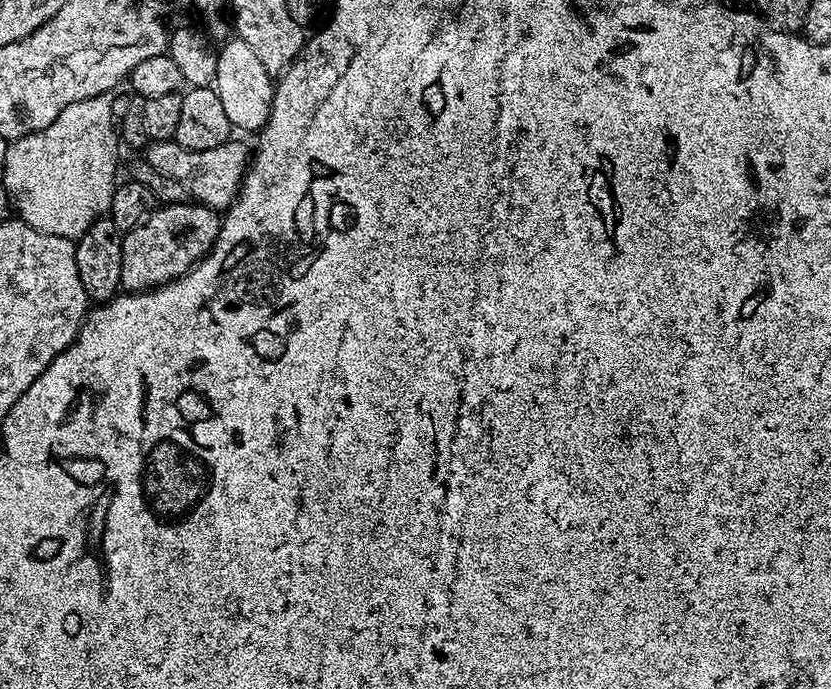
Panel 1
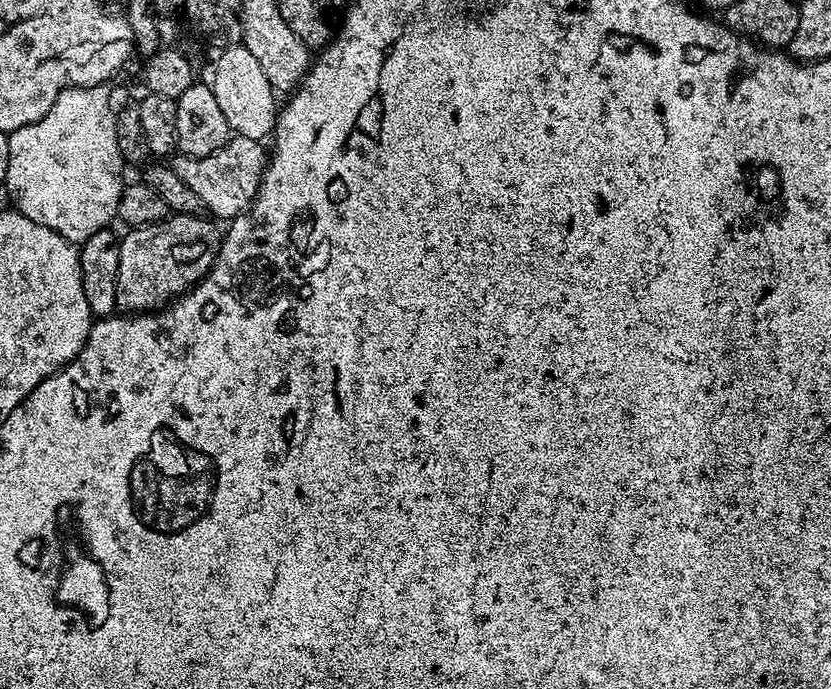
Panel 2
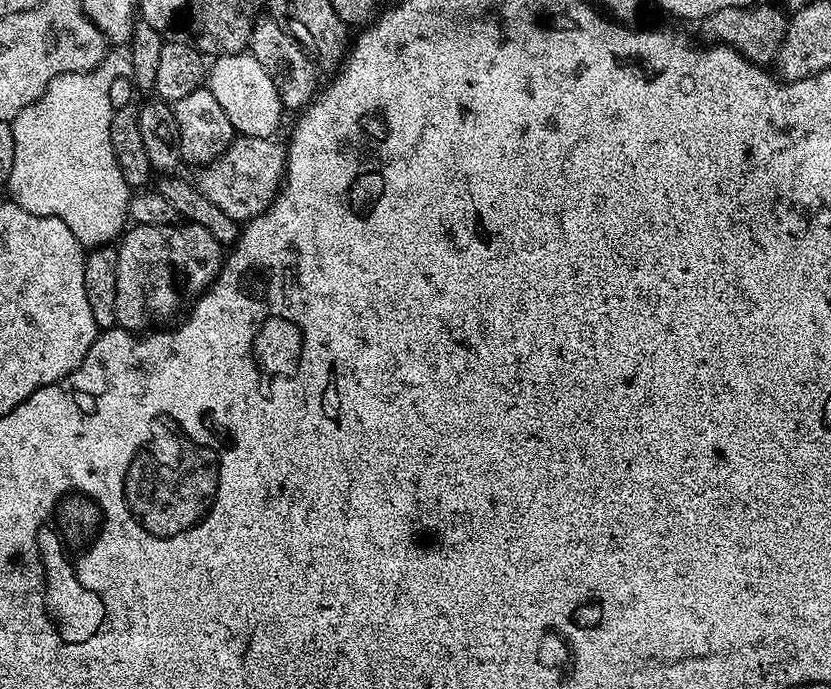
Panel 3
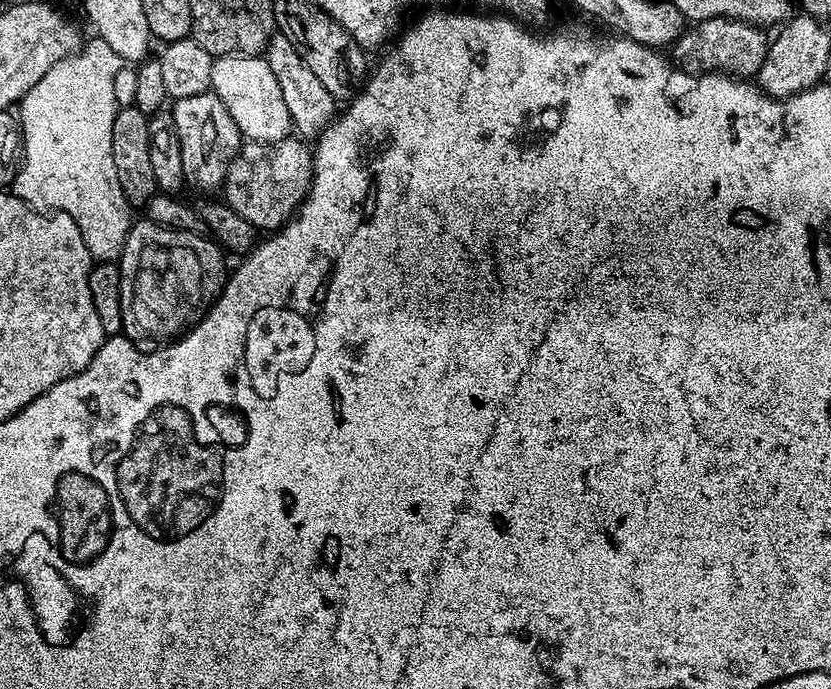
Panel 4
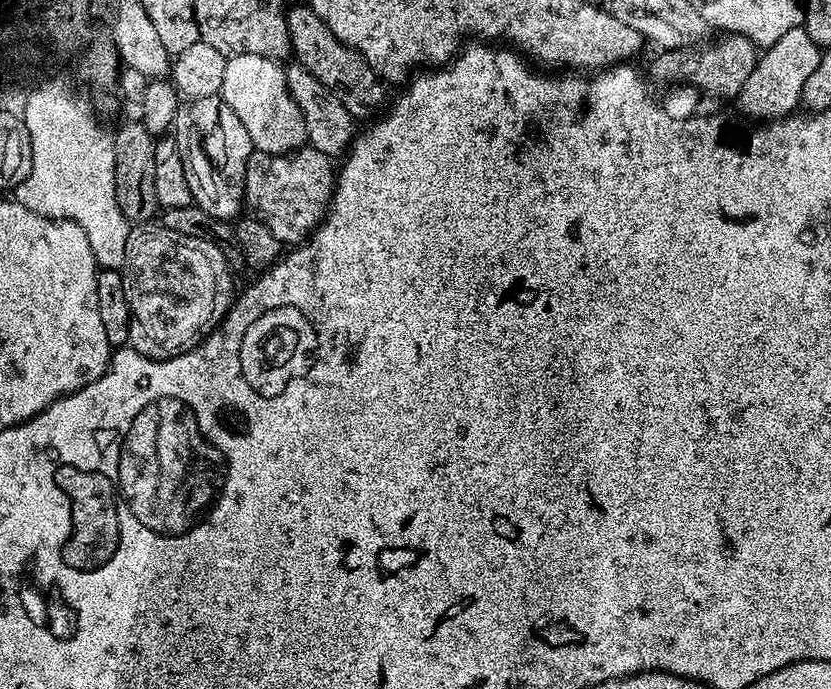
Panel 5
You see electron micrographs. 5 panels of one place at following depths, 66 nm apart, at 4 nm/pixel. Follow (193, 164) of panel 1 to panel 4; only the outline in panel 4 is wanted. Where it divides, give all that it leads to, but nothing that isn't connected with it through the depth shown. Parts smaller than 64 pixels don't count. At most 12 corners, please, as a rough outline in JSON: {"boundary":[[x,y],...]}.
{"boundary":[[245,143],[223,203],[257,230],[283,228],[308,197],[309,145]]}

